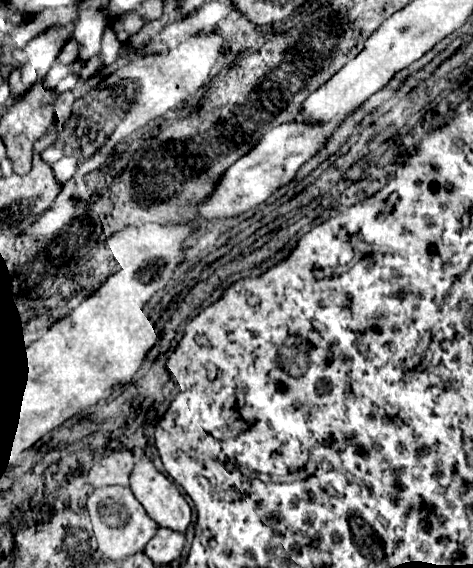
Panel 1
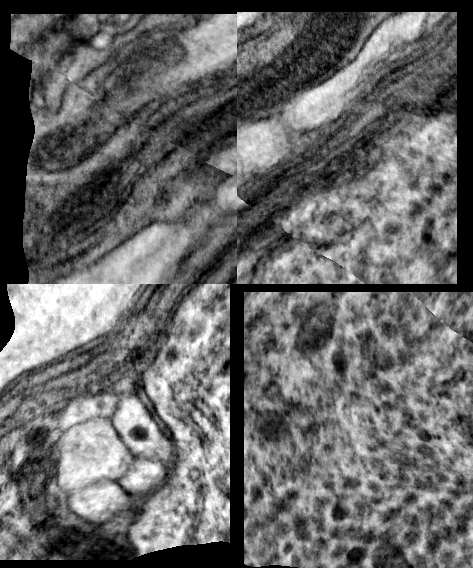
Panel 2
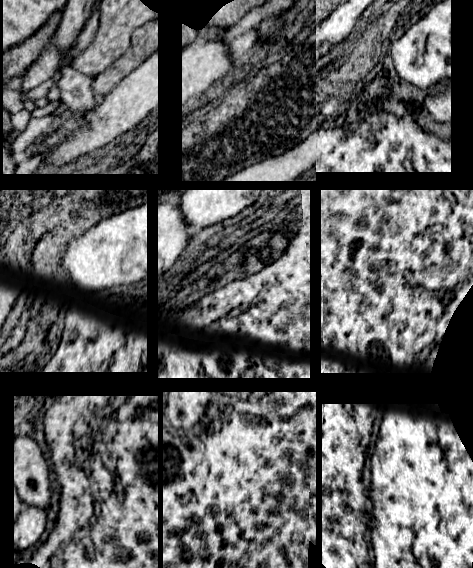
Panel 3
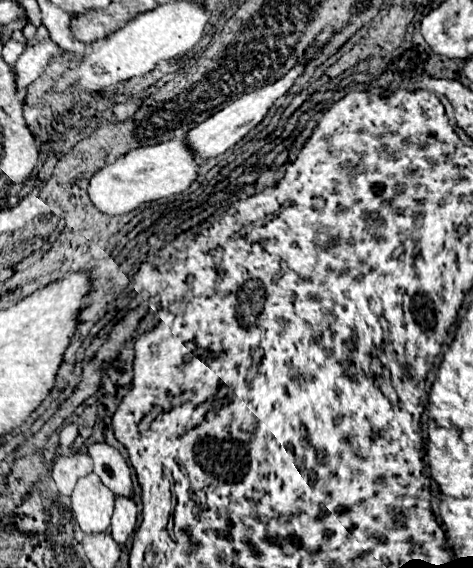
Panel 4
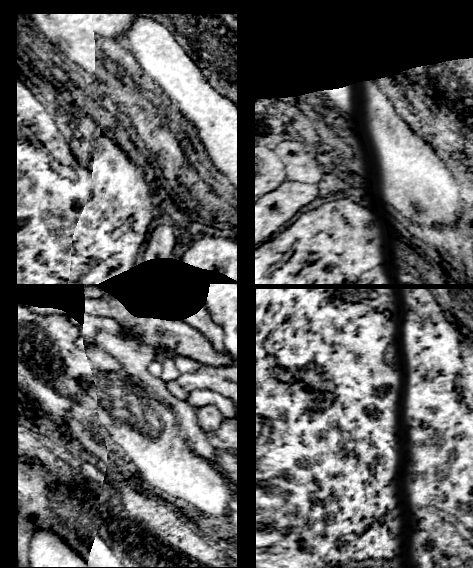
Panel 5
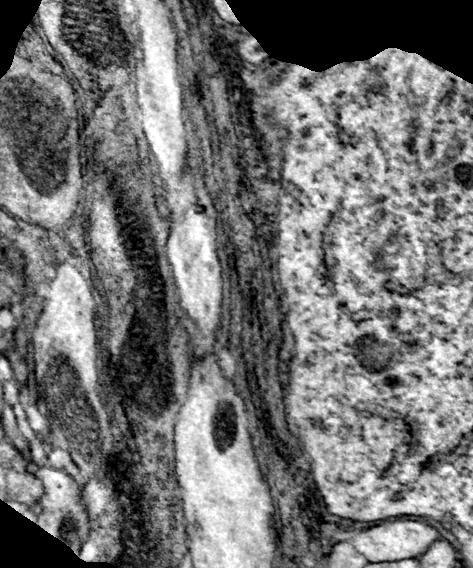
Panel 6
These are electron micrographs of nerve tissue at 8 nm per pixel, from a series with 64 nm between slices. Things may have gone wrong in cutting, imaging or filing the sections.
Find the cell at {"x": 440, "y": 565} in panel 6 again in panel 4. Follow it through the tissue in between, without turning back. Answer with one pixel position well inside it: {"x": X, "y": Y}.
{"x": 125, "y": 518}

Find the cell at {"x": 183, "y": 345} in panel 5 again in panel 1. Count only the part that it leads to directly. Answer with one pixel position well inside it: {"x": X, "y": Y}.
{"x": 30, "y": 118}

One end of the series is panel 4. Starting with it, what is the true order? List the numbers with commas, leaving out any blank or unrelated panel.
4, 3, 2, 5, 1, 6

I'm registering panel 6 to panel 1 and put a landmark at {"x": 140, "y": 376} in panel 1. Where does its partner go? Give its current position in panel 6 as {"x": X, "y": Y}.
{"x": 275, "y": 494}

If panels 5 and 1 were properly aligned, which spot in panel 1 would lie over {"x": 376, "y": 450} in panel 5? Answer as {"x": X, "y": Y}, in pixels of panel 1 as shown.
{"x": 382, "y": 396}

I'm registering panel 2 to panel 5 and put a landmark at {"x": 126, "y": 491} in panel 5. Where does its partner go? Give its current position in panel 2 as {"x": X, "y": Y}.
{"x": 231, "y": 94}

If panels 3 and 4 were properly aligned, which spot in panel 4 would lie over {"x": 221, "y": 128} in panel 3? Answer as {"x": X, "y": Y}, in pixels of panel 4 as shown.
{"x": 198, "y": 84}

